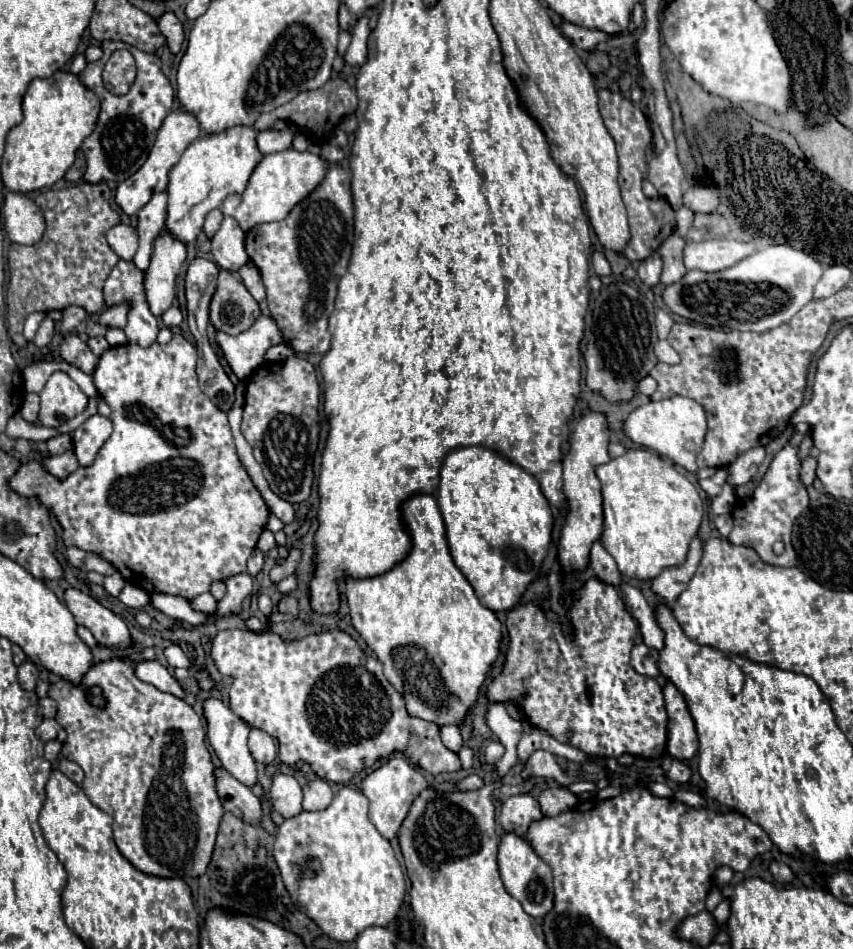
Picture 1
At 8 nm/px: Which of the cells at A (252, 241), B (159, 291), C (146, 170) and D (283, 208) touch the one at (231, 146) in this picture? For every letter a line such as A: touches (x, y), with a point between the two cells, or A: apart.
A: apart
B: touches (175, 237)
C: touches (178, 160)
D: touches (246, 184)

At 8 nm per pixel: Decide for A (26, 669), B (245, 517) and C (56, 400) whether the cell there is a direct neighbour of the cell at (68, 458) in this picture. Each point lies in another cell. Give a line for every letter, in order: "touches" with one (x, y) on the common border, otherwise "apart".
A: apart
B: touches (56, 476)
C: apart

